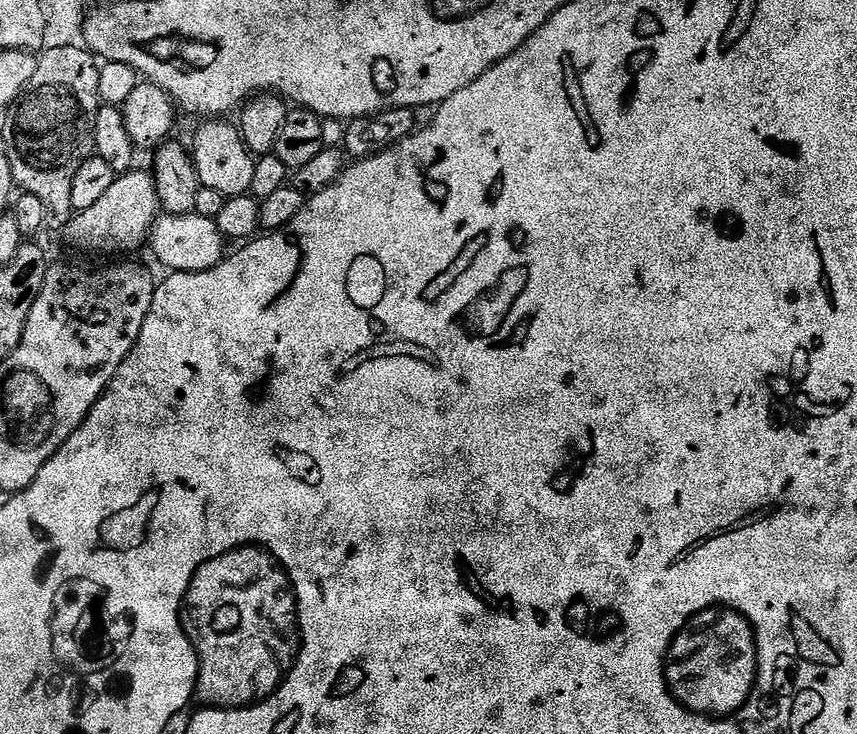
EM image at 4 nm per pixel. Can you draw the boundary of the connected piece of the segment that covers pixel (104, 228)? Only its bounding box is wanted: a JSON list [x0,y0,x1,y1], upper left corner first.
[66,170,160,248]

